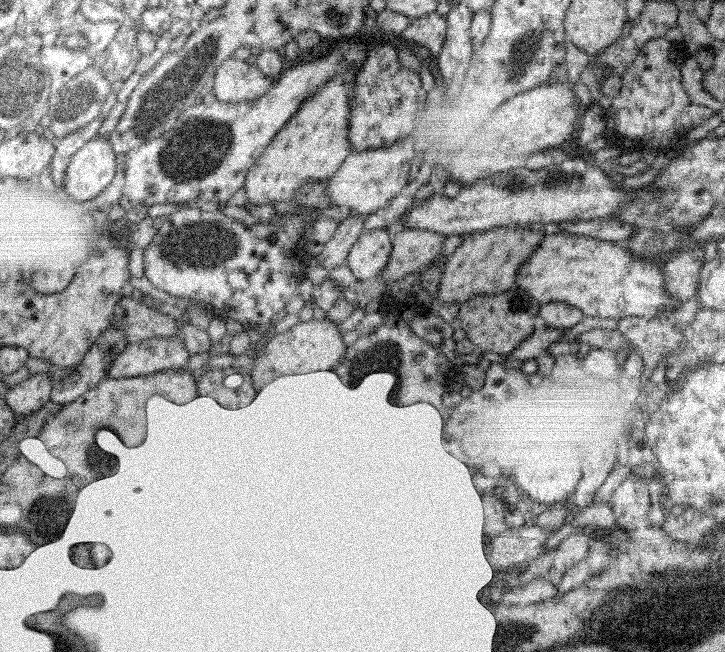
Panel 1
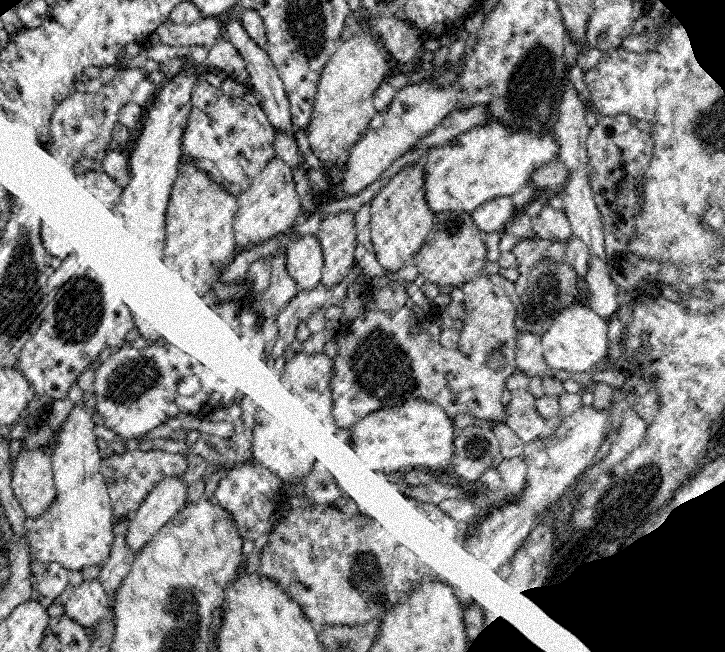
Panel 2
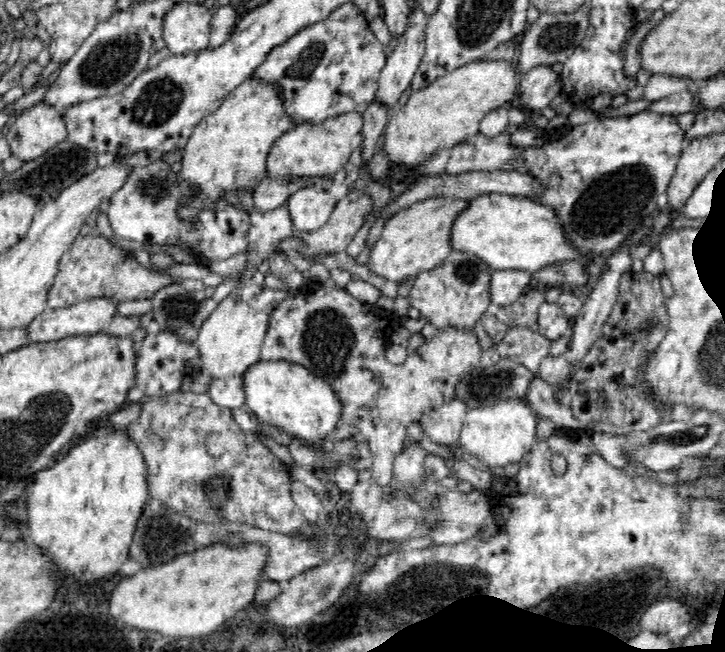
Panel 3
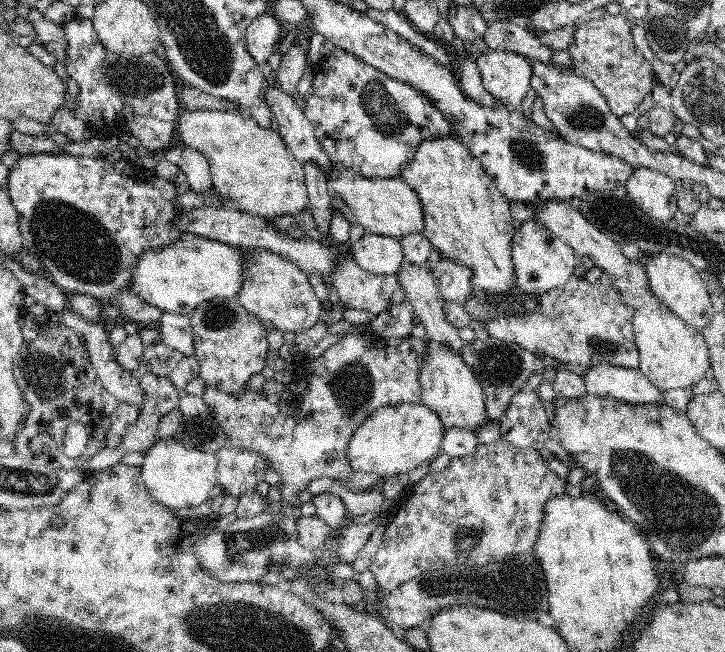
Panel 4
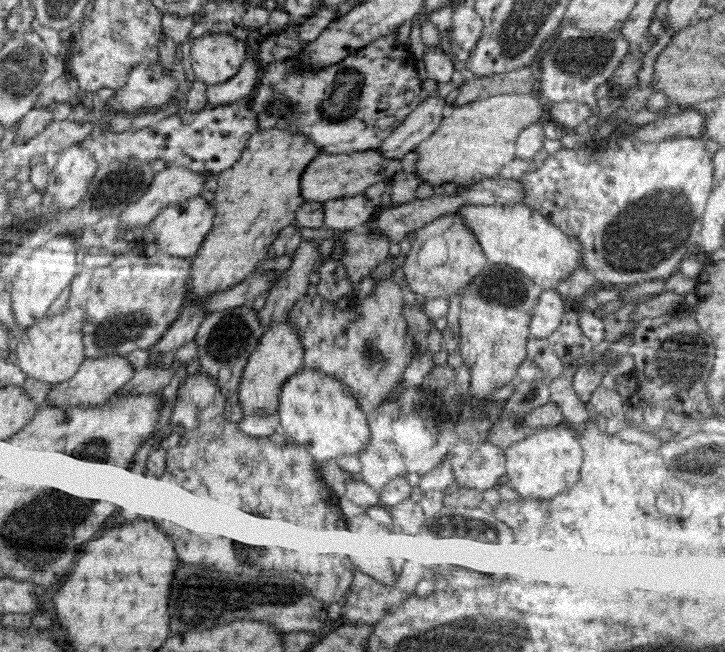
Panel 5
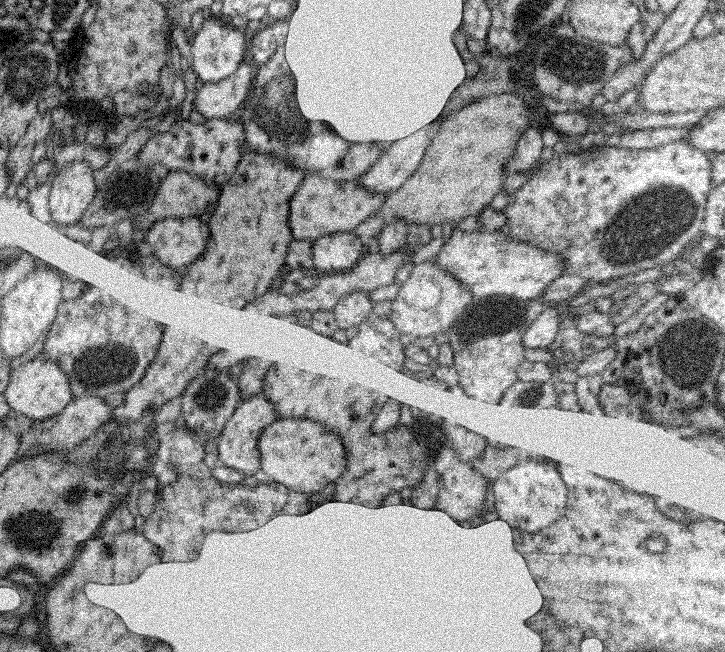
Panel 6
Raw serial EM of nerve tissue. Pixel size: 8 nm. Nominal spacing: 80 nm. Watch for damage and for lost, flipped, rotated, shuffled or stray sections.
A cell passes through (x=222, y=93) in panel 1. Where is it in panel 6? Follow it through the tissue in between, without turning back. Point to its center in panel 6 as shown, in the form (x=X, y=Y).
(x=218, y=50)

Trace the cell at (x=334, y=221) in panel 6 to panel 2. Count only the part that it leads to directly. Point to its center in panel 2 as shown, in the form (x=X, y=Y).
(x=272, y=205)

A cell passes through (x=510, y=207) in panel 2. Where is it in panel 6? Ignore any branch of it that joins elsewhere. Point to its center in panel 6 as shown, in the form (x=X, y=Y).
(x=542, y=333)

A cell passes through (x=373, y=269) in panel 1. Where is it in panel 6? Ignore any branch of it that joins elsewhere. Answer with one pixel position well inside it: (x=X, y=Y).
(x=337, y=252)

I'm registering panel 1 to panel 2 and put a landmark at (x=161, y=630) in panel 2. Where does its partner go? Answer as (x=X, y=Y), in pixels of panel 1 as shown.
(x=71, y=464)

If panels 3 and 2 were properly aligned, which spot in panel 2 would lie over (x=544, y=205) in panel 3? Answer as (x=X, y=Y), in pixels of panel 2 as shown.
(x=473, y=135)

